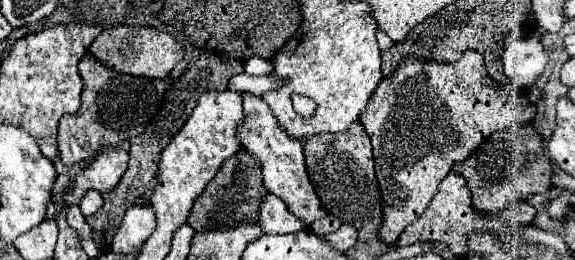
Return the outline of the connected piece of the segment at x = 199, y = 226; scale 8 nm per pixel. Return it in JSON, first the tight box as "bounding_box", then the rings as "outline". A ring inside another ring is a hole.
{"bounding_box":[186,151,266,231],"outline":[[[238,151],[220,167],[216,177],[202,191],[202,195],[198,195],[186,223],[194,231],[226,231],[232,227],[240,227],[242,223],[252,223],[256,221],[254,215],[258,213],[258,203],[262,193],[266,193],[266,187],[262,185],[258,163],[246,151]]]}

